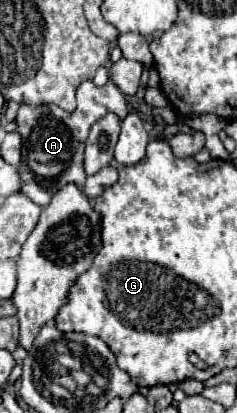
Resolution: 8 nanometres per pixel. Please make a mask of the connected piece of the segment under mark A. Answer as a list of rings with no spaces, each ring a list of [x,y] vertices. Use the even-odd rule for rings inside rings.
[[[85,81],[76,91],[77,108],[70,114],[60,110],[56,104],[28,106],[22,104],[18,110],[18,134],[22,136],[22,162],[18,164],[20,178],[24,182],[22,192],[36,204],[46,206],[50,198],[68,182],[84,186],[84,142],[88,138],[90,126],[102,118],[106,112],[116,112],[120,118],[128,114],[126,100],[116,84],[108,82],[102,88],[96,88],[92,81]]]

